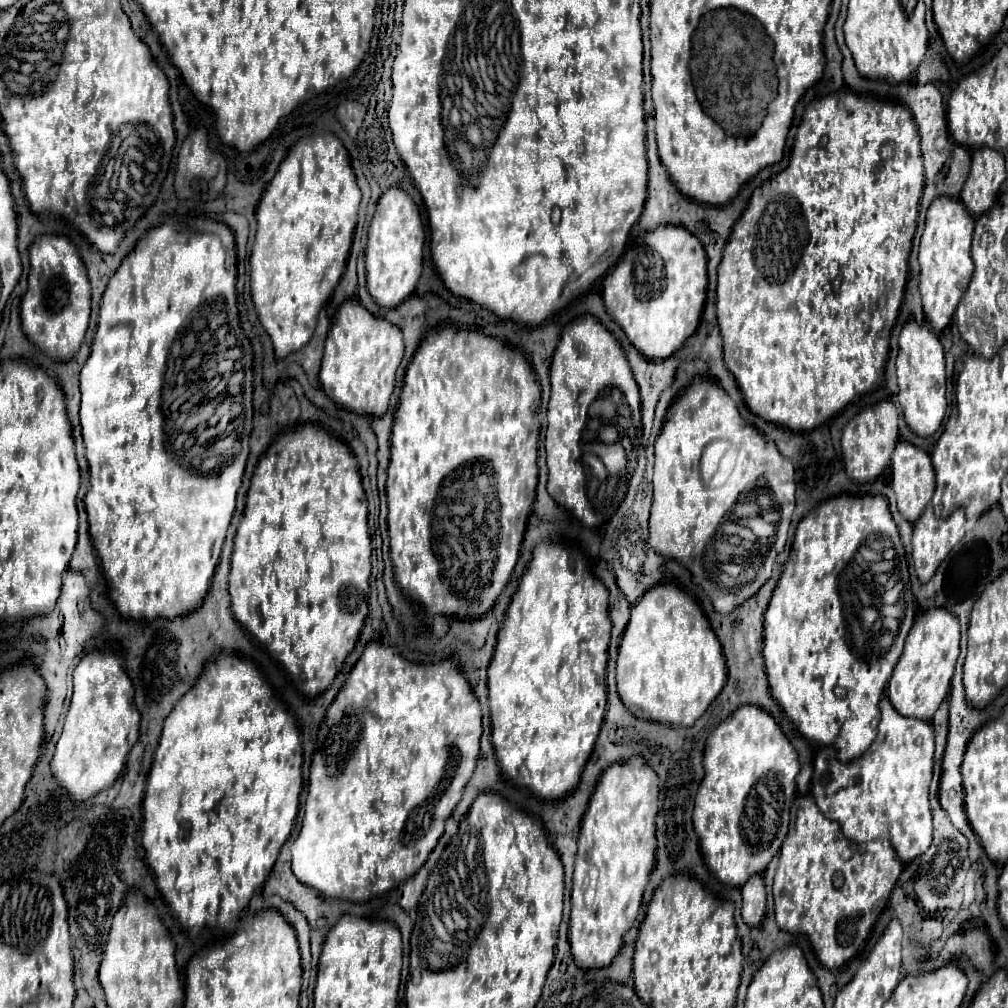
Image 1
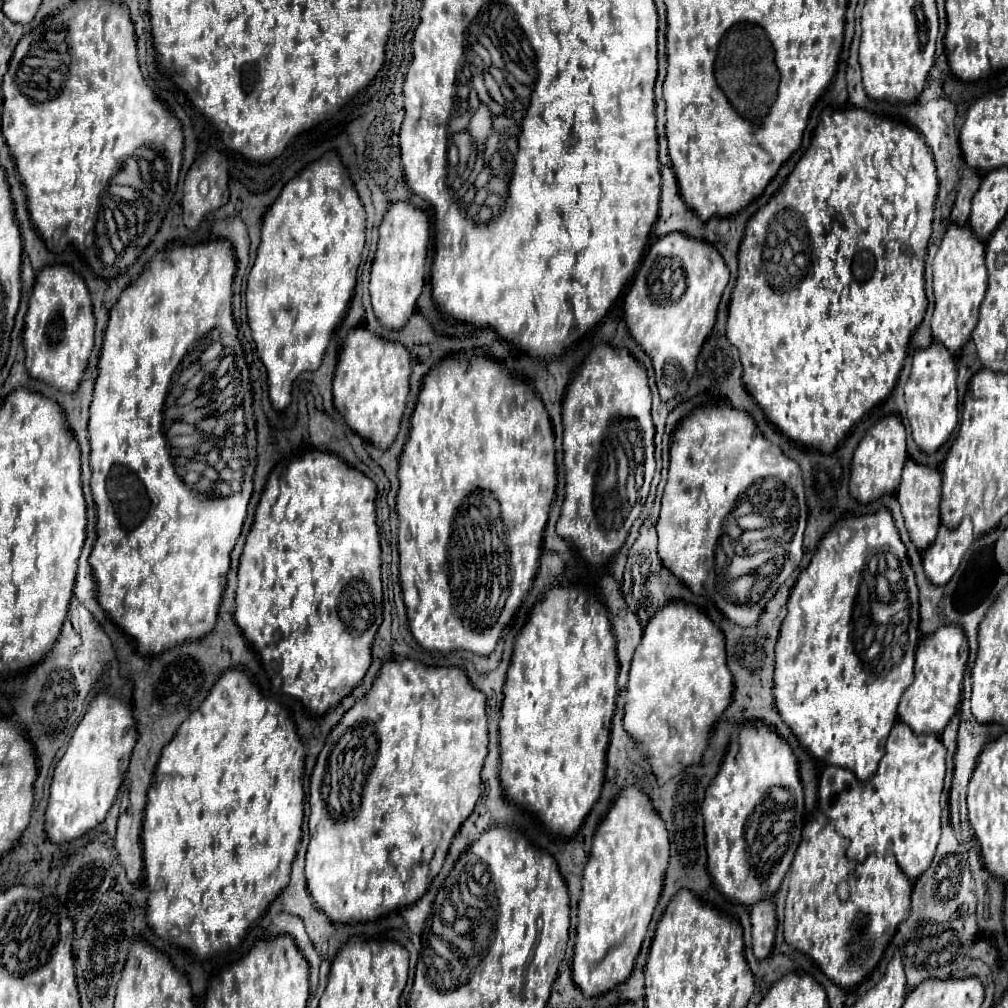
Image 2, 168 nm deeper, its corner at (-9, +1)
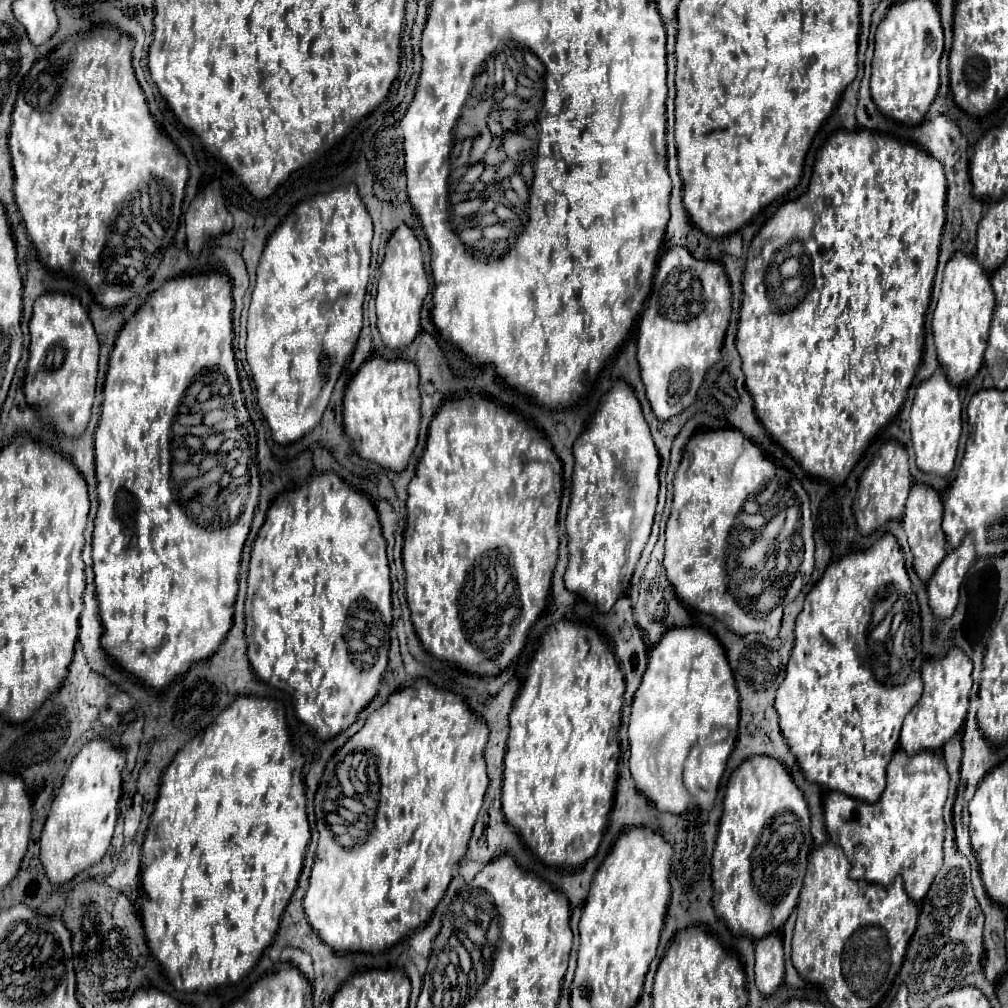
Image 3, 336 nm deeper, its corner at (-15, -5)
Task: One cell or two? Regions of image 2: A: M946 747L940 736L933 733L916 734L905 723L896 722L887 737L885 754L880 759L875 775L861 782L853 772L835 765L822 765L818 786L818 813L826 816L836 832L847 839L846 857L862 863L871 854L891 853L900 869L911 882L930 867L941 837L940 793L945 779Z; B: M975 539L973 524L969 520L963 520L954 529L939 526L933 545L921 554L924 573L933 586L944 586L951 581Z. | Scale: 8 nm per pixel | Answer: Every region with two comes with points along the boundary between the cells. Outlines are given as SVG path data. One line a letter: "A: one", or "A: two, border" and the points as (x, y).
A: one
B: one

